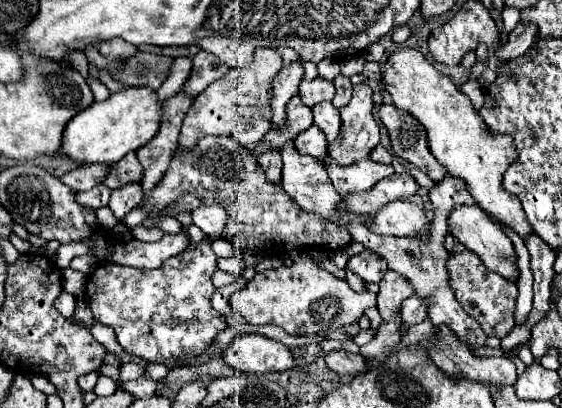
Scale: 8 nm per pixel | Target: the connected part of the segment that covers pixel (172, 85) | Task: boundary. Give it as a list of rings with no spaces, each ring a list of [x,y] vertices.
[[[175,58],[171,72],[167,76],[167,80],[161,84],[161,88],[157,90],[159,102],[165,102],[165,98],[173,96],[187,80],[187,76],[191,74],[191,60],[189,58]]]

